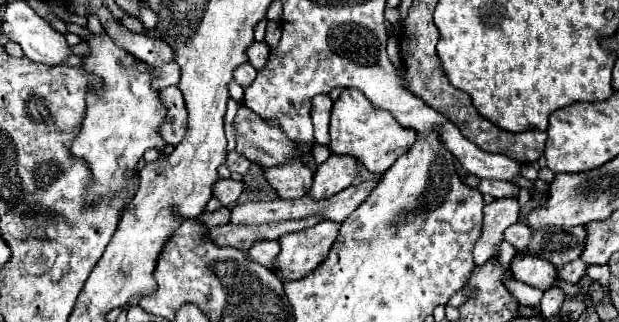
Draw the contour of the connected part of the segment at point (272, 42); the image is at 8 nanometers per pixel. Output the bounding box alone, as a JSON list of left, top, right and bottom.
[266,22,280,48]

